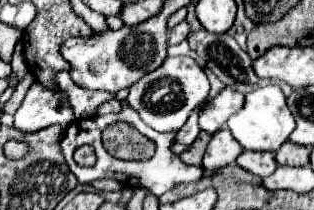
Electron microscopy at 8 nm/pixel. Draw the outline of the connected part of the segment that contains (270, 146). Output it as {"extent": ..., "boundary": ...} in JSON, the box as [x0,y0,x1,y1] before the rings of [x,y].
{"extent":[227,85,295,153],"boundary":[[[267,85],[267,87],[257,87],[255,91],[245,95],[245,107],[241,109],[241,113],[233,115],[227,121],[227,127],[231,129],[233,137],[241,143],[243,149],[275,153],[279,149],[279,145],[283,145],[289,139],[289,135],[293,133],[295,119],[287,107],[281,87]]]}

